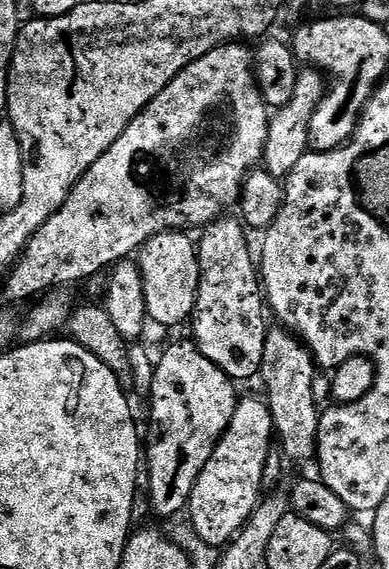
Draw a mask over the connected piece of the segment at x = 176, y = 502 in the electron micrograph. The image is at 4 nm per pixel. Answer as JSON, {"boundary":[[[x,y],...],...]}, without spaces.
{"boundary":[[[194,342],[175,343],[172,347],[167,347],[163,351],[163,356],[158,356],[155,363],[155,376],[153,377],[153,385],[149,392],[151,398],[151,424],[148,425],[147,431],[145,427],[145,483],[147,479],[147,495],[151,498],[151,507],[163,519],[171,519],[178,511],[186,512],[191,502],[191,494],[193,493],[193,485],[197,485],[197,477],[201,473],[201,469],[205,469],[205,465],[209,461],[209,457],[213,457],[213,449],[223,440],[225,429],[229,425],[229,421],[233,421],[233,413],[235,412],[235,404],[237,402],[237,394],[235,395],[236,384],[228,377],[224,371],[217,365],[213,365],[213,361],[209,361],[199,352],[199,348]]]}

